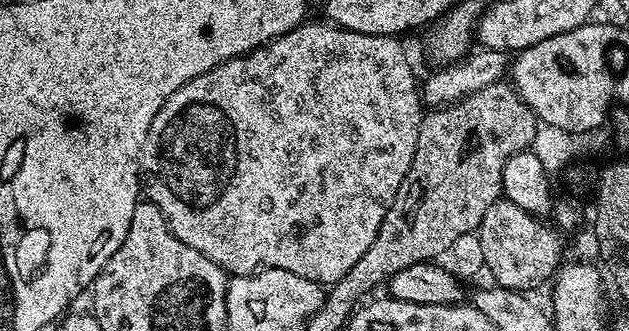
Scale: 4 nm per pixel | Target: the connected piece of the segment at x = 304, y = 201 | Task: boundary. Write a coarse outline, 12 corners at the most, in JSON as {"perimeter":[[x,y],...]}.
{"perimeter":[[306,20],[175,91],[144,196],[233,277],[334,285],[423,102]]}

